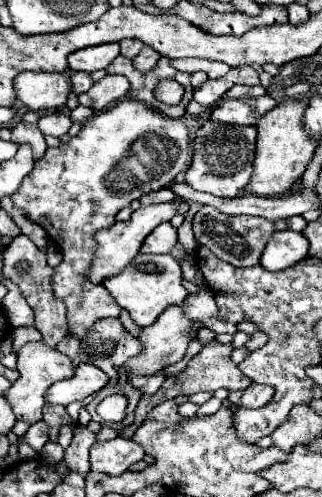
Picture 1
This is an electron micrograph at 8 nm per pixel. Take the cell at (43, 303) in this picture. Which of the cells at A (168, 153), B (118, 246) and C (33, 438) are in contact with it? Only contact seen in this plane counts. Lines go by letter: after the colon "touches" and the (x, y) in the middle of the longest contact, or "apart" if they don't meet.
A: touches (61, 300)
B: apart
C: apart

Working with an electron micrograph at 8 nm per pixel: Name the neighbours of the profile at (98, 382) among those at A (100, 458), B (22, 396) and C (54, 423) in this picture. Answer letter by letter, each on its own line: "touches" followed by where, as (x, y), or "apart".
A: apart
B: touches (57, 381)
C: touches (56, 404)

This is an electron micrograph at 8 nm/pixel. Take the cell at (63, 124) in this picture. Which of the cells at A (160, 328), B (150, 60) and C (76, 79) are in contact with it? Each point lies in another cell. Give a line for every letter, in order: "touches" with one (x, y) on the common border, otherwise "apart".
A: apart
B: apart
C: apart

